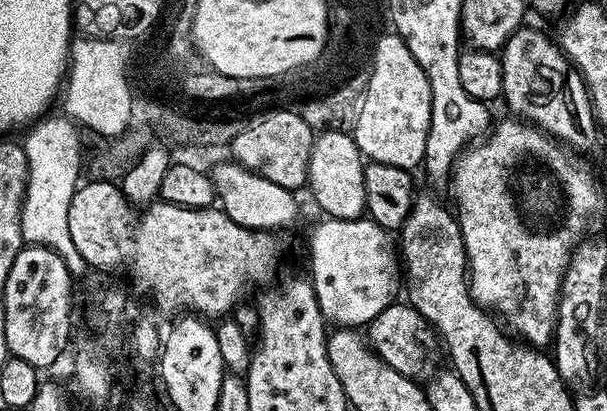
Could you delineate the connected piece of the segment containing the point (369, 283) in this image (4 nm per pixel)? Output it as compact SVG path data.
M368 218L322 219L309 236L310 283L324 319L336 327L367 326L401 290L401 262L388 231Z

